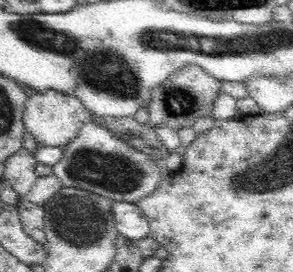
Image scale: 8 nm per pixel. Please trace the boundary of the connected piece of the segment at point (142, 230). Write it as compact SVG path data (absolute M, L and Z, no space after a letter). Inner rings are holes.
M114 202L113 219L116 230L135 242L148 237L150 226L135 203Z

